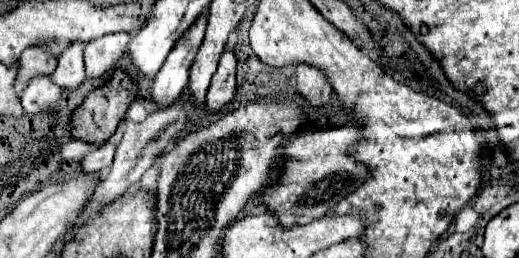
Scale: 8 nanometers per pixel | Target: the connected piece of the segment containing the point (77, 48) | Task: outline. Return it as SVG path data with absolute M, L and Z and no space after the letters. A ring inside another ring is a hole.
M71 45L71 49L65 49L51 77L63 89L79 89L85 81L83 45Z

